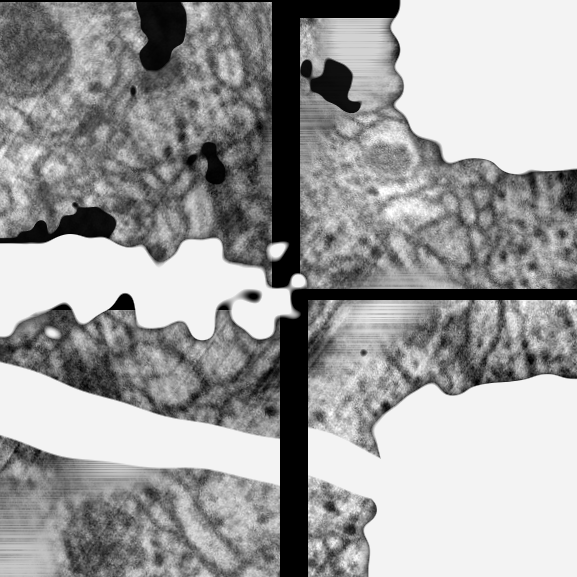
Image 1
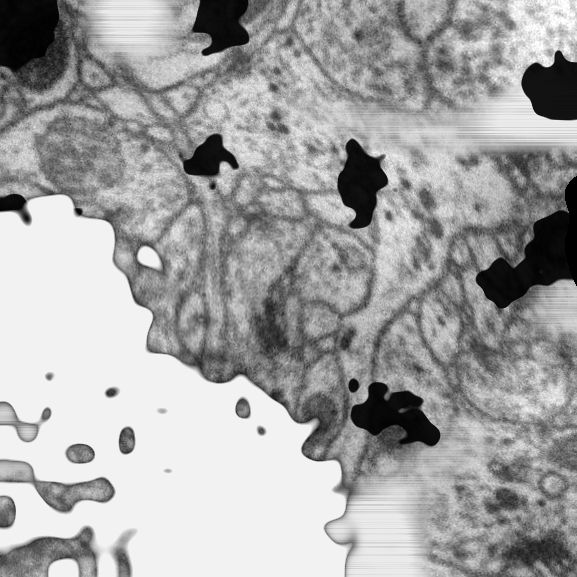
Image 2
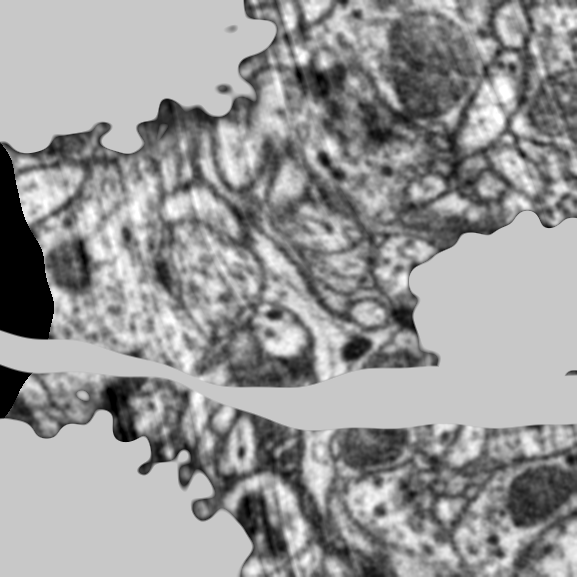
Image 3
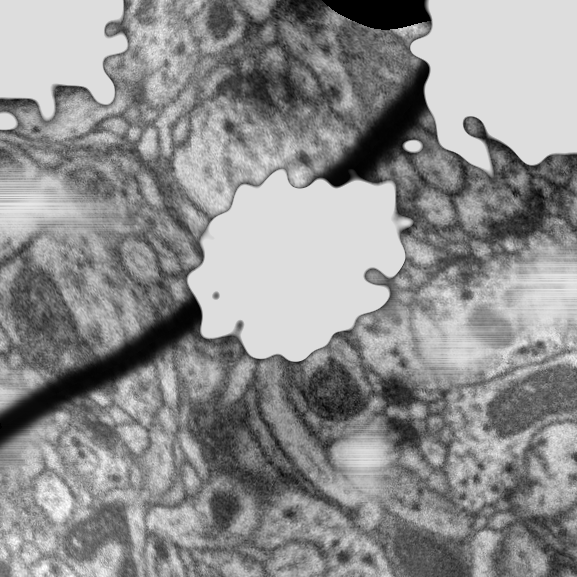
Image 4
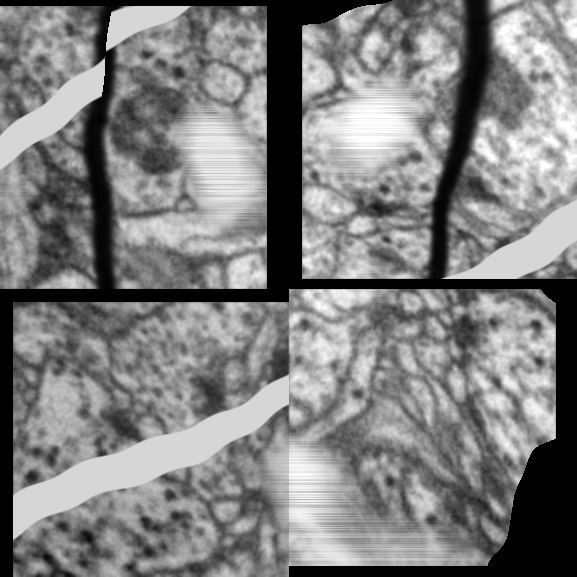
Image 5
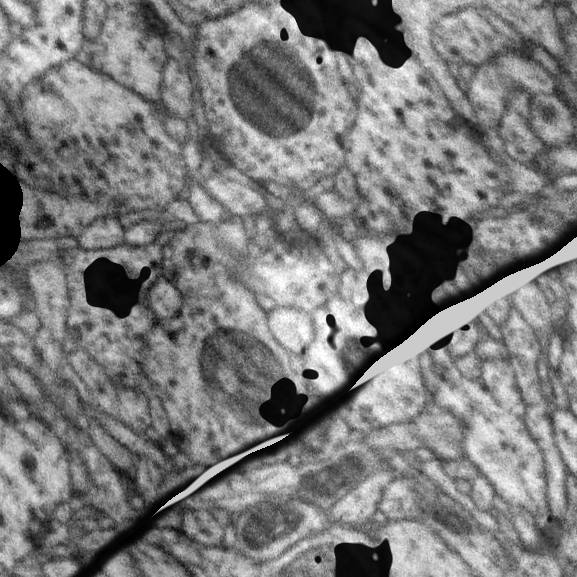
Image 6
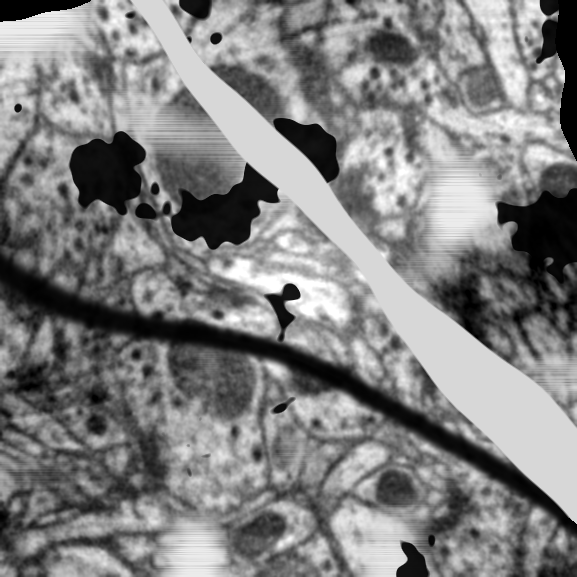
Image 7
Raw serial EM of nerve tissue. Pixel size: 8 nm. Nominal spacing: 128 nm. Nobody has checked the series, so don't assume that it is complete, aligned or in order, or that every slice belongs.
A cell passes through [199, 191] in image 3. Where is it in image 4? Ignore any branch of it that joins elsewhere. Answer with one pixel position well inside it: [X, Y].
[140, 261]

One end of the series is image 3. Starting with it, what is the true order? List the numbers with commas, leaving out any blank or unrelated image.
3, 4, 1, 2, 5, 6, 7

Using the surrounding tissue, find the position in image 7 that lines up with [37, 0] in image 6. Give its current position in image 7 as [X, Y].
[0, 69]

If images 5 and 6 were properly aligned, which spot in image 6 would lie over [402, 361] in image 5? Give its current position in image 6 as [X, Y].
[492, 364]

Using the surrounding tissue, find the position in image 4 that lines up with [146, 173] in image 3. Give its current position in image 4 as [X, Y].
[108, 215]

